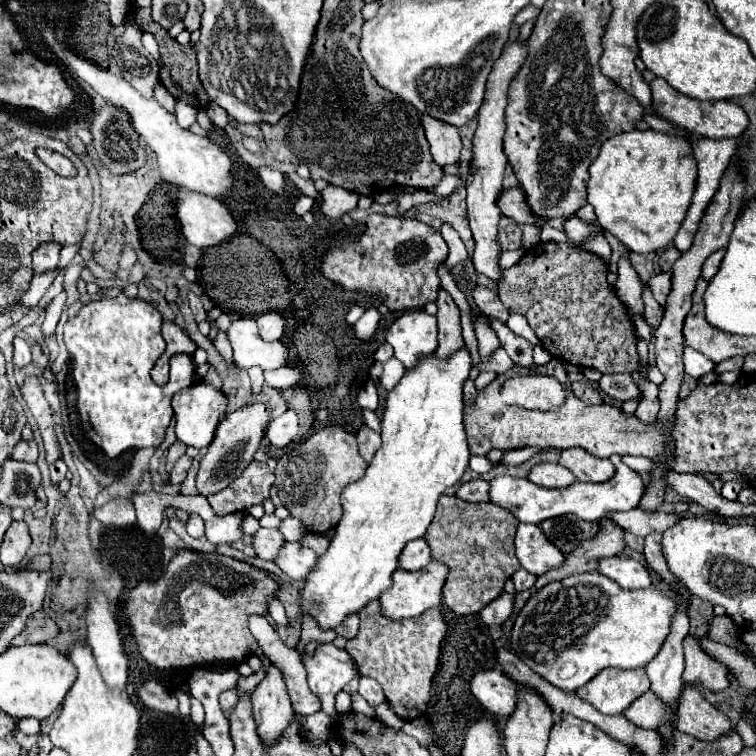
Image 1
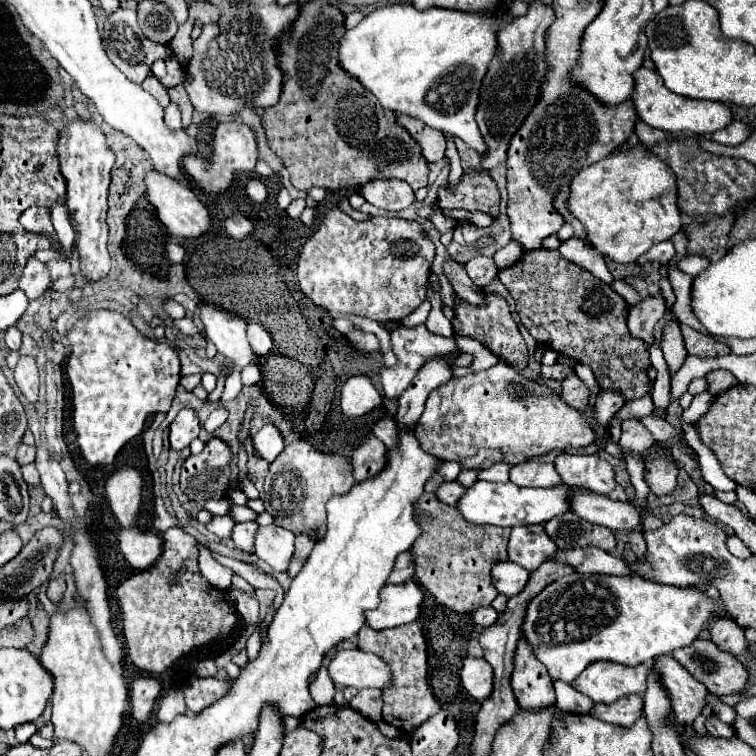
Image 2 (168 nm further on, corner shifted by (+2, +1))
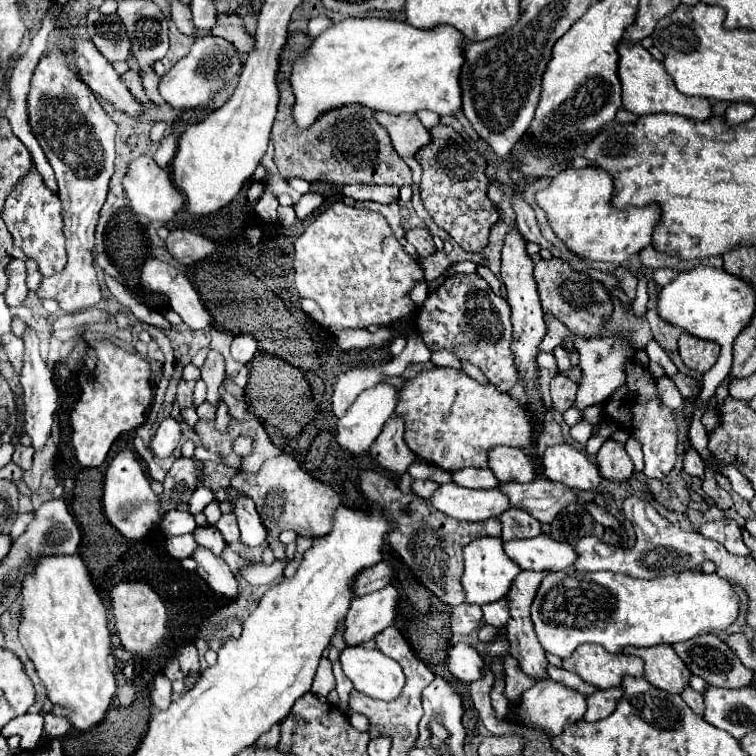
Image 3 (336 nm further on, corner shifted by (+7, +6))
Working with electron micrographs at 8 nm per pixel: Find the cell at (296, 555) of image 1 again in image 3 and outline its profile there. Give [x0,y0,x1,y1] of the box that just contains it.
[233,496,269,548]

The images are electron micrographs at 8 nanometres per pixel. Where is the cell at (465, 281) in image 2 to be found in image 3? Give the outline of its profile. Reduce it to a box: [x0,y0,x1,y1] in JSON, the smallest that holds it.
[407,230,435,258]

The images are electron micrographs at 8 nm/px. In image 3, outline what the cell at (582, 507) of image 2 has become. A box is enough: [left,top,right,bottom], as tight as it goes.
[501,476,579,524]

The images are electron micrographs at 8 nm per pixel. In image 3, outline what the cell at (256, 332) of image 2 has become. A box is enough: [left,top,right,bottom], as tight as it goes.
[231,334,257,364]

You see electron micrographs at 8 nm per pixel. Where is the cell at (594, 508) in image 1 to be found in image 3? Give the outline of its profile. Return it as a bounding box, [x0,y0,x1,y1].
[433,482,513,522]

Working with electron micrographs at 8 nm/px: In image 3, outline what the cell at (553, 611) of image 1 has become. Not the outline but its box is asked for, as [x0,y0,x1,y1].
[531,570,739,660]

